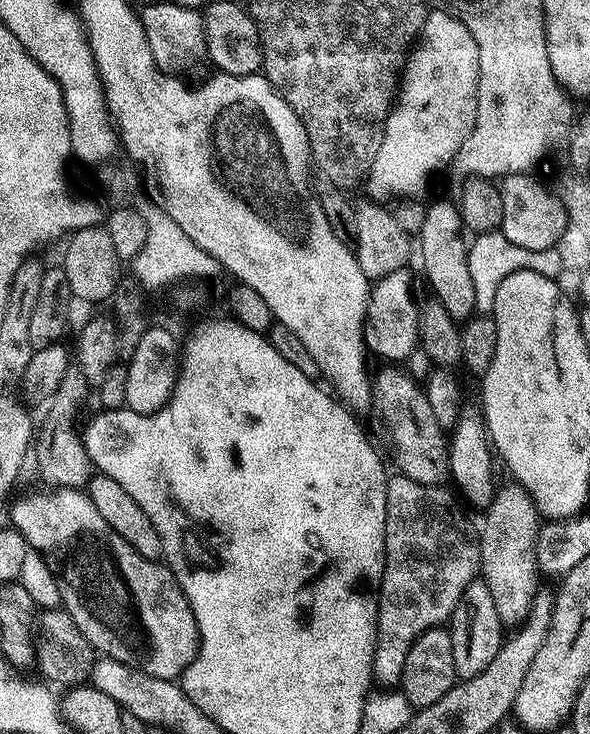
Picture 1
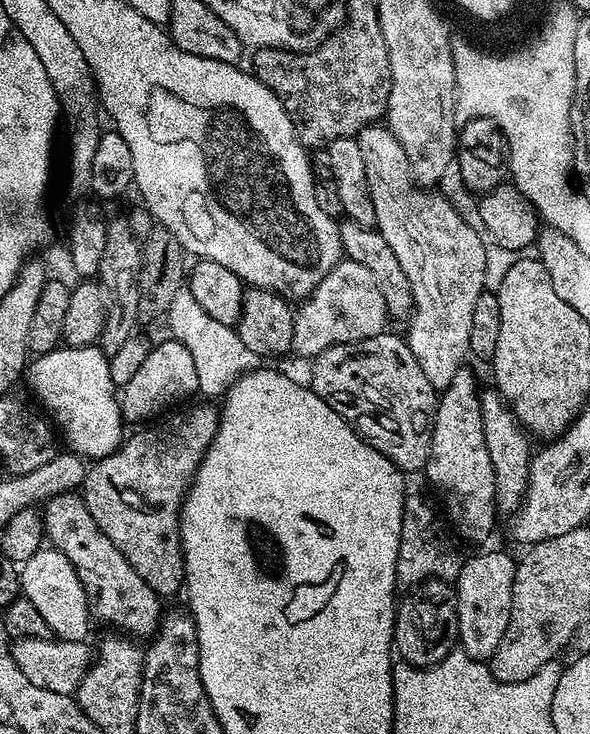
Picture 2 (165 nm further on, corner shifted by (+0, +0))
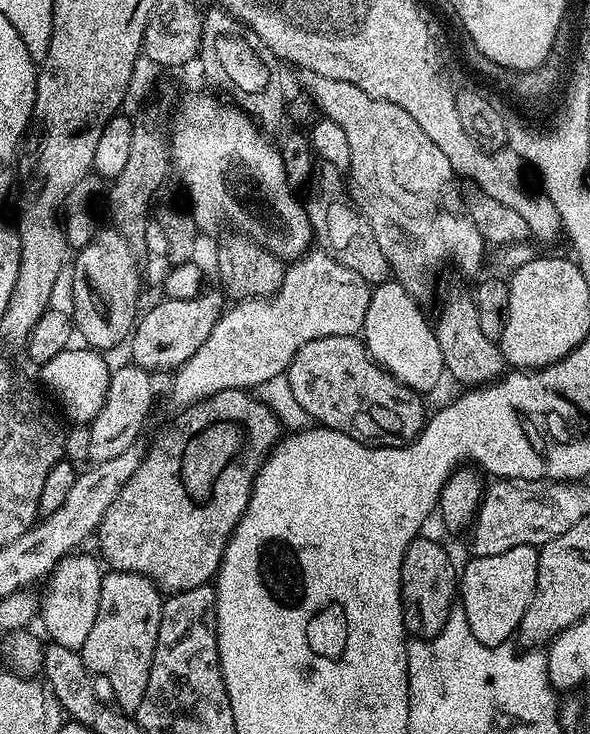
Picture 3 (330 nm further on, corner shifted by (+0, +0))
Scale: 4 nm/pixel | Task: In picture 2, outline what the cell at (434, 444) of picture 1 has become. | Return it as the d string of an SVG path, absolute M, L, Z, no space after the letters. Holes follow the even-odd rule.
M383 332L356 343L336 344L317 355L310 387L401 471L423 471L429 458L438 390L427 381L407 341Z

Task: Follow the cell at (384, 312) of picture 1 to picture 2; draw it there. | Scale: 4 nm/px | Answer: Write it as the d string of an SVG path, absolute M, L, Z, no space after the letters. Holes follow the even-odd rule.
M347 258L341 259L339 264L332 267L330 274L326 274L326 278L318 282L316 289L294 313L291 351L308 358L315 358L320 352L336 344L374 338L385 331L384 323L389 323L390 320L386 302L376 283L370 278L370 270Z

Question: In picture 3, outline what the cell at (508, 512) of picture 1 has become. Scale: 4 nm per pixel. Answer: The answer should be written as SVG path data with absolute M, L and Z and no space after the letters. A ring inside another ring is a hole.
M456 284L444 296L440 304L440 313L434 316L434 327L438 346L442 350L444 359L444 371L450 377L453 376L460 386L483 386L494 380L500 379L506 371L504 351L499 343L482 331L482 325L478 322L478 310L476 309L476 297L468 292L462 285Z

